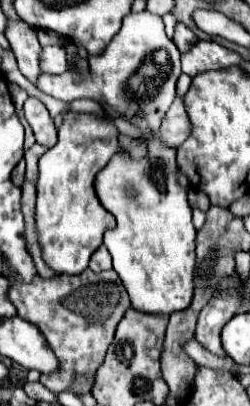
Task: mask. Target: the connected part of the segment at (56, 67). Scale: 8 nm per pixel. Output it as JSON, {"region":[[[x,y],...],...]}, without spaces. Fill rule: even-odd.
{"region":[[[61,45],[43,47],[41,49],[41,69],[49,71],[49,73],[63,73],[63,71],[67,71],[65,49]]]}

